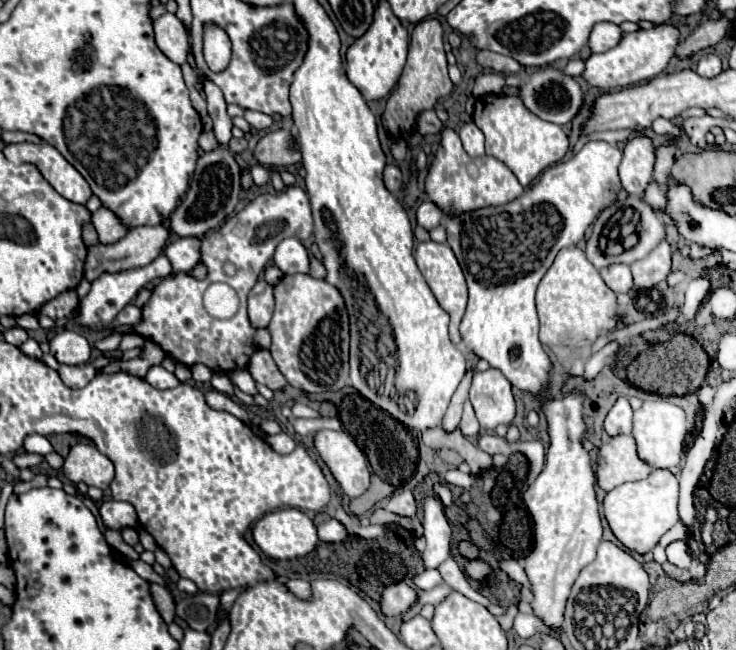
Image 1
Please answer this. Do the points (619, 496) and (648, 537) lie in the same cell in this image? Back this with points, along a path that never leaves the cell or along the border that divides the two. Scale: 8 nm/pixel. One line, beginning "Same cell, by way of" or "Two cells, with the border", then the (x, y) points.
Same cell, by way of (636, 515)

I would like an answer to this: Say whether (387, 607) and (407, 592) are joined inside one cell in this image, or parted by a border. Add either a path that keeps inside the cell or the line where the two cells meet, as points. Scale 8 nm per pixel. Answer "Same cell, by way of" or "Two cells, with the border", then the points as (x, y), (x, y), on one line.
Same cell, by way of (400, 605)

